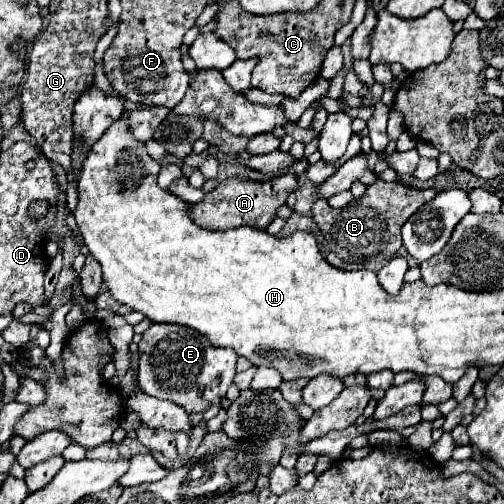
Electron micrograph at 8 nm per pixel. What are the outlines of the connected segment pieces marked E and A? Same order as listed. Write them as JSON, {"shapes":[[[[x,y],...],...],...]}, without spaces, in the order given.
{"shapes":[[[[150,324],[150,328],[142,334],[138,348],[140,348],[140,372],[138,372],[140,390],[146,392],[148,396],[172,400],[184,406],[186,412],[190,414],[192,426],[198,426],[208,406],[220,404],[226,398],[226,390],[236,376],[238,354],[232,348],[212,346],[204,334],[188,326]]],[[[294,174],[276,176],[274,180],[264,182],[264,184],[232,178],[232,180],[220,182],[218,188],[208,192],[202,202],[192,204],[190,212],[192,212],[192,218],[208,230],[226,230],[226,228],[234,228],[234,226],[242,226],[242,224],[248,224],[256,230],[266,230],[270,226],[270,222],[276,218],[278,208],[282,204],[286,204],[288,194],[294,192],[296,186],[298,186],[298,176],[294,176]]]]}

